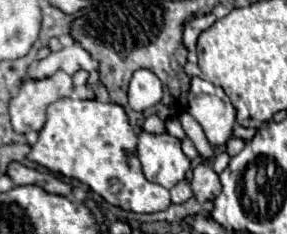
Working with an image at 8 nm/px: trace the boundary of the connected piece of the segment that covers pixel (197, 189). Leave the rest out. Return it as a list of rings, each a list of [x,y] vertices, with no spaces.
[[[199,164],[193,170],[193,178],[191,178],[191,188],[195,198],[203,204],[207,200],[215,200],[217,194],[221,194],[221,182],[219,176],[213,172],[213,168],[209,164]]]

